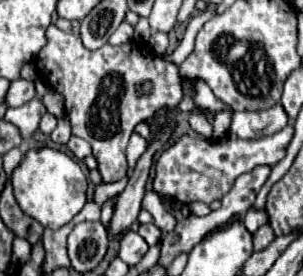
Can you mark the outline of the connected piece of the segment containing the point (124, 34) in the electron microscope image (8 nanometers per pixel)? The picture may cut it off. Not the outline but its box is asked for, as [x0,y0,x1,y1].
[109,22,133,46]

